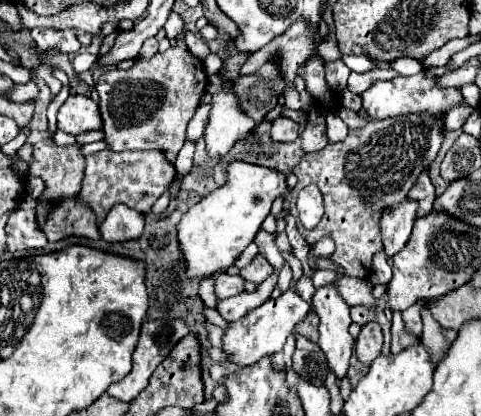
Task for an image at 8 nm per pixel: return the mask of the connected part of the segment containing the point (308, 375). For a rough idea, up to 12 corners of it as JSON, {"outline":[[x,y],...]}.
{"outline":[[297,337],[293,365],[315,385],[329,365],[319,345]]}

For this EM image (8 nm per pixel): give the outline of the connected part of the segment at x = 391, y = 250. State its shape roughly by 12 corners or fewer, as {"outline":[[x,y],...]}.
{"outline":[[405,197],[383,211],[379,225],[387,257],[409,241],[417,201]]}

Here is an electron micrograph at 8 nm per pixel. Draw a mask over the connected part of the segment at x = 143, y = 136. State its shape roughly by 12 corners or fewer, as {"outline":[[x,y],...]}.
{"outline":[[179,35],[165,53],[103,73],[111,151],[173,163],[207,91]]}

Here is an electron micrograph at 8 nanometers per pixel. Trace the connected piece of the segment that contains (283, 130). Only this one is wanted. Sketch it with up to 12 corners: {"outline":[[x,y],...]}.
{"outline":[[289,117],[273,121],[273,141],[295,141],[299,125]]}

